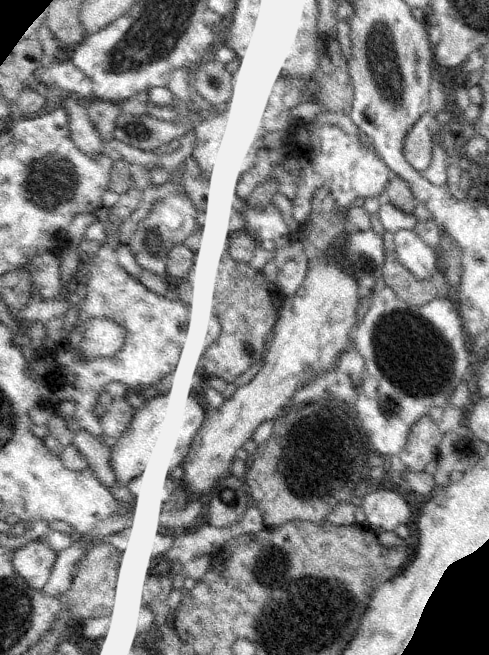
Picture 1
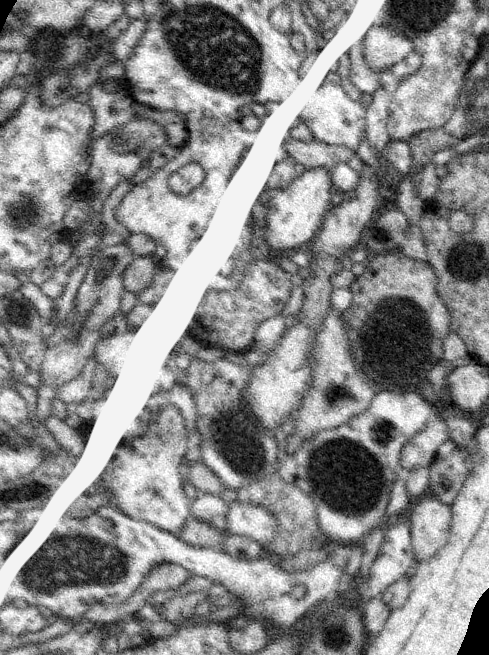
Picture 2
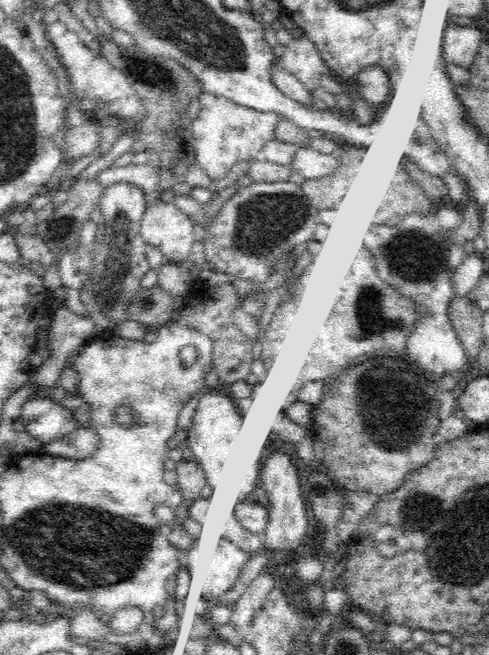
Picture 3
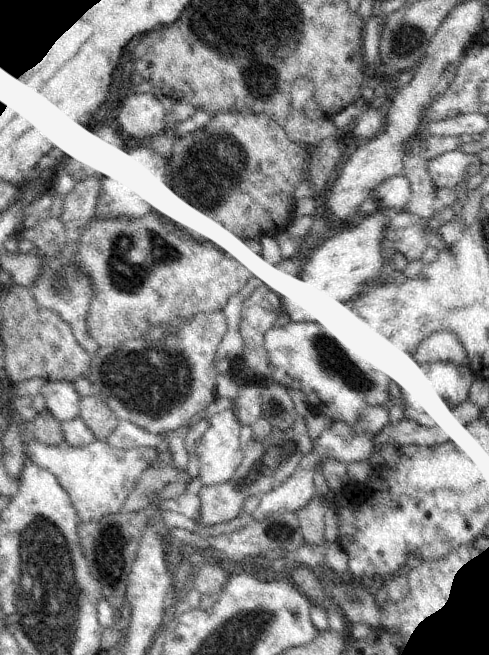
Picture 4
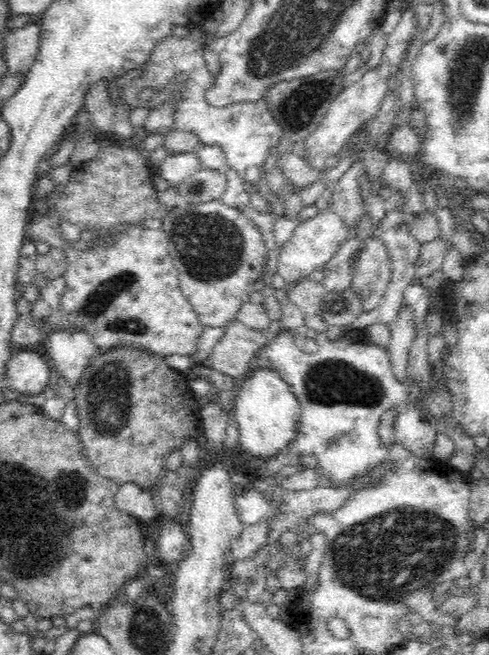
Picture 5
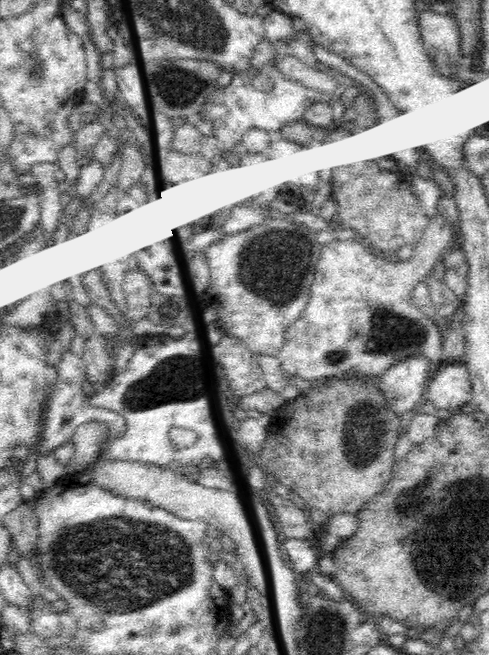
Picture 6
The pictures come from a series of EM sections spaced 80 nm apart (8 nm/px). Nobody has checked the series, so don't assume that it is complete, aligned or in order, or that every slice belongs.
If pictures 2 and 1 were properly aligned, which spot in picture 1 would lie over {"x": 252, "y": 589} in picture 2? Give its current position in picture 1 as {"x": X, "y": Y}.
{"x": 462, "y": 221}

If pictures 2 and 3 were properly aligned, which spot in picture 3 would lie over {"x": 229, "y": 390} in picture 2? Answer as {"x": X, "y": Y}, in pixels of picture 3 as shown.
{"x": 245, "y": 247}

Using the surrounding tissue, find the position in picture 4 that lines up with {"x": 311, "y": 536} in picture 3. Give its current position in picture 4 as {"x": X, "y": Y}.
{"x": 355, "y": 144}

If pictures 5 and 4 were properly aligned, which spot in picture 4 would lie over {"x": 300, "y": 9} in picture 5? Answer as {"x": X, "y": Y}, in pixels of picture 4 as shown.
{"x": 33, "y": 605}

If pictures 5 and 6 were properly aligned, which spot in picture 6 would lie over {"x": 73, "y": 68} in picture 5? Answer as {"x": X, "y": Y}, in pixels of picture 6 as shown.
{"x": 388, "y": 54}

